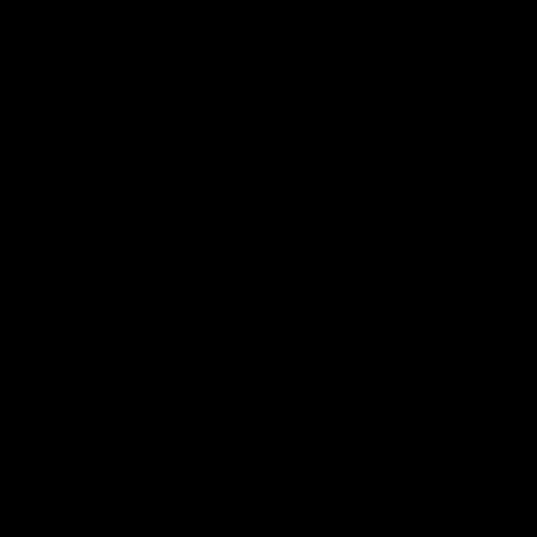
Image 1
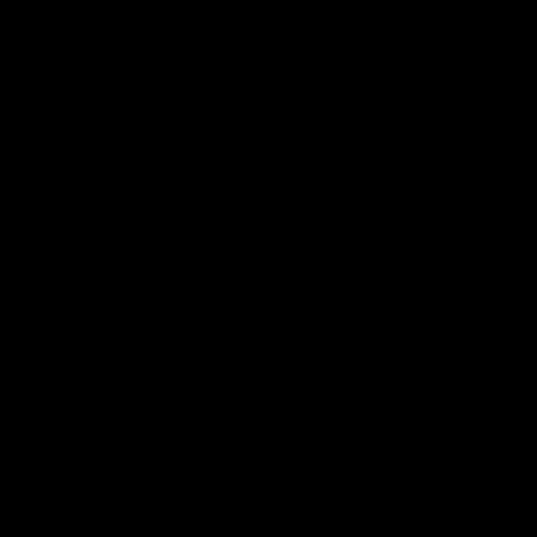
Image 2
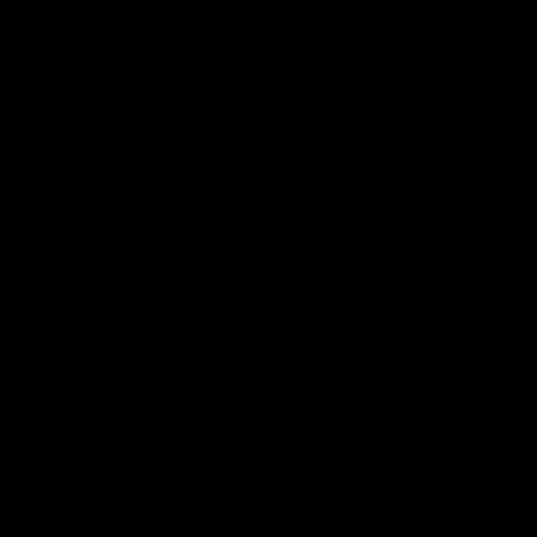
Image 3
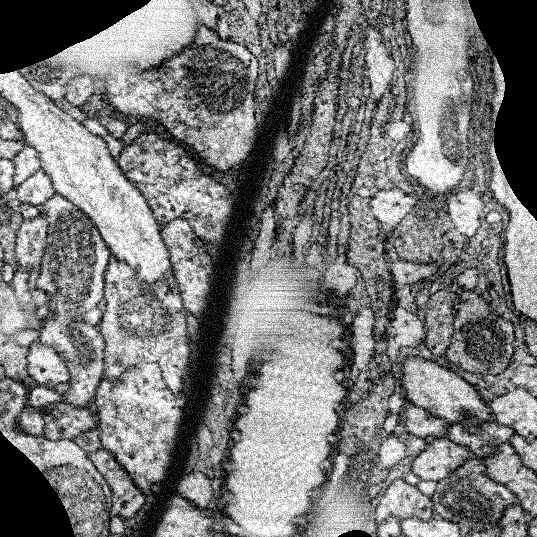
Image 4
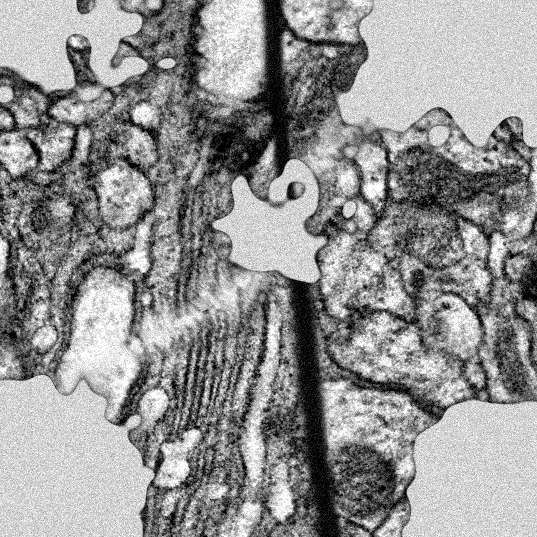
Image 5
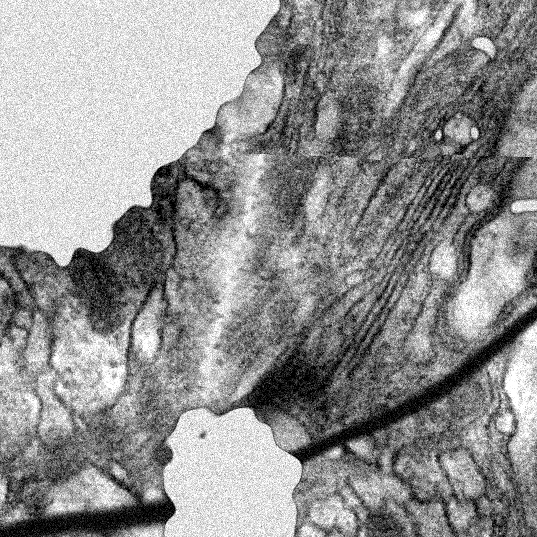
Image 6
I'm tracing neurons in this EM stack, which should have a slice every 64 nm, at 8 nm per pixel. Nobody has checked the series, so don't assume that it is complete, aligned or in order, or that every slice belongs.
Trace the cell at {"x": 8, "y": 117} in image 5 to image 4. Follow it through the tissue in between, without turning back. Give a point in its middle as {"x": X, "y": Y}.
{"x": 533, "y": 454}

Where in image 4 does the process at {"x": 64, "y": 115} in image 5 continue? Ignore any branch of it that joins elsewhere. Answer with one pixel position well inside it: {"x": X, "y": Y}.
{"x": 442, "y": 458}

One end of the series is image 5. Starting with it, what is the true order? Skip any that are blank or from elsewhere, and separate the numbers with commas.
5, 6, 4

